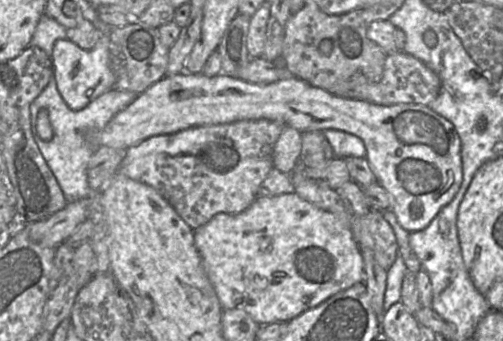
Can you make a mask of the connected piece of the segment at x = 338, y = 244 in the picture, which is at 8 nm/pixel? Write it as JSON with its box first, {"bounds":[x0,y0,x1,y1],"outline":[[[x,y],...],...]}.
{"bounds":[194,192,364,325],"outline":[[[295,192],[257,197],[243,212],[218,213],[194,230],[194,242],[223,310],[241,309],[259,325],[287,323],[364,280],[364,262],[348,225]]]}

